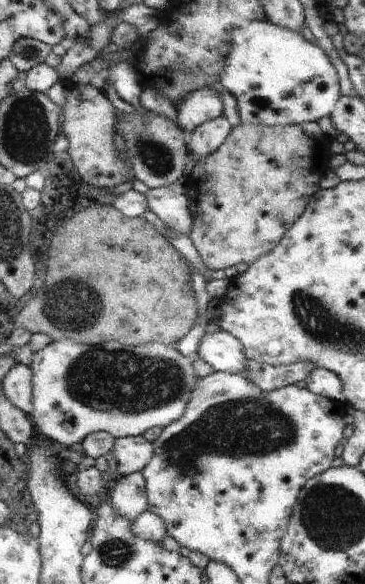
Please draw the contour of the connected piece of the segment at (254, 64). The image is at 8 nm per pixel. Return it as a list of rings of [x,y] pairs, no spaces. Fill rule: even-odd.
[[[268,19],[266,21],[252,21],[251,25],[246,27],[246,29],[238,29],[238,31],[230,37],[230,41],[226,41],[225,61],[222,65],[225,67],[224,71],[226,71],[226,75],[222,77],[221,83],[225,90],[236,99],[239,117],[241,118],[242,123],[261,123],[266,126],[277,127],[282,125],[303,125],[317,122],[323,117],[331,118],[338,101],[343,97],[342,93],[340,93],[340,77],[338,77],[338,71],[336,71],[336,67],[332,65],[330,57],[328,57],[318,45],[310,43],[310,41],[308,41],[304,35],[301,35],[301,33],[276,25]]]

